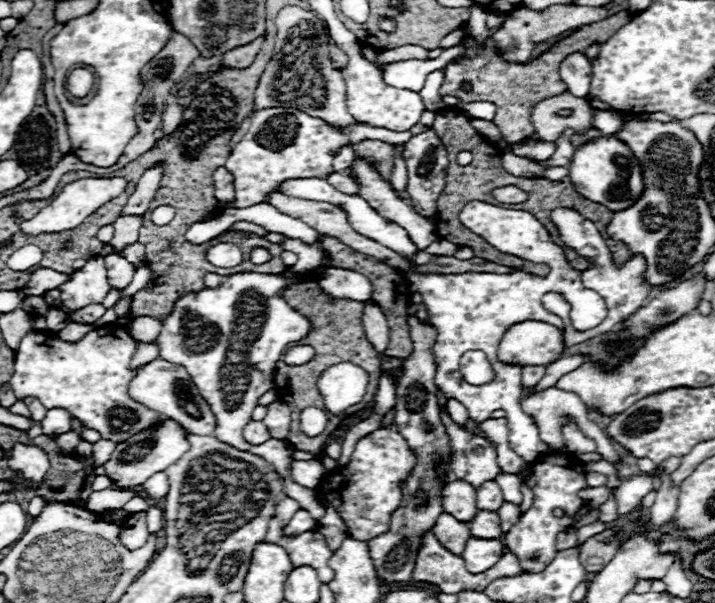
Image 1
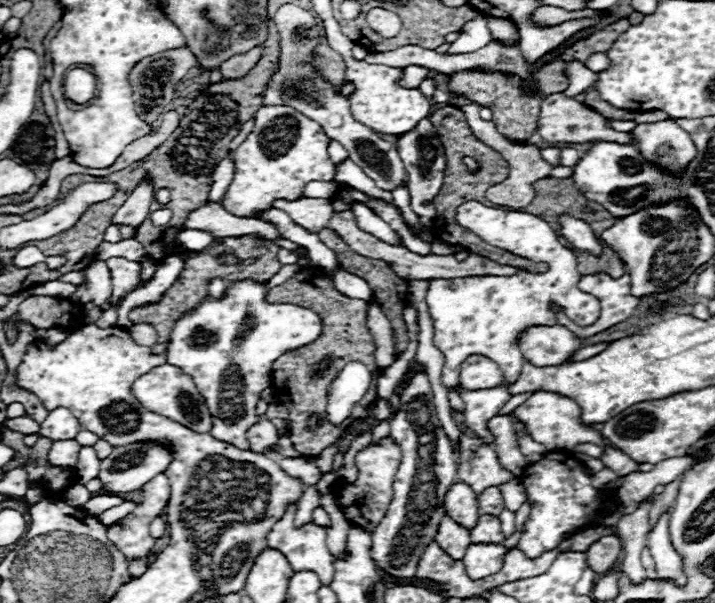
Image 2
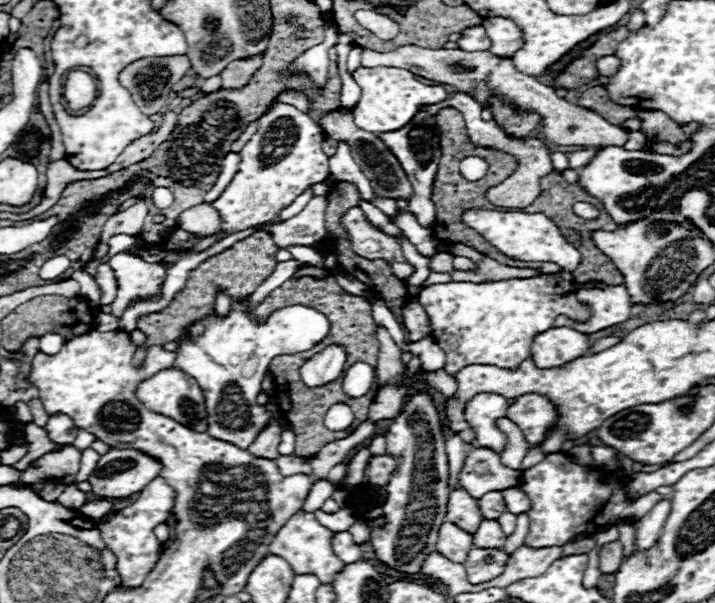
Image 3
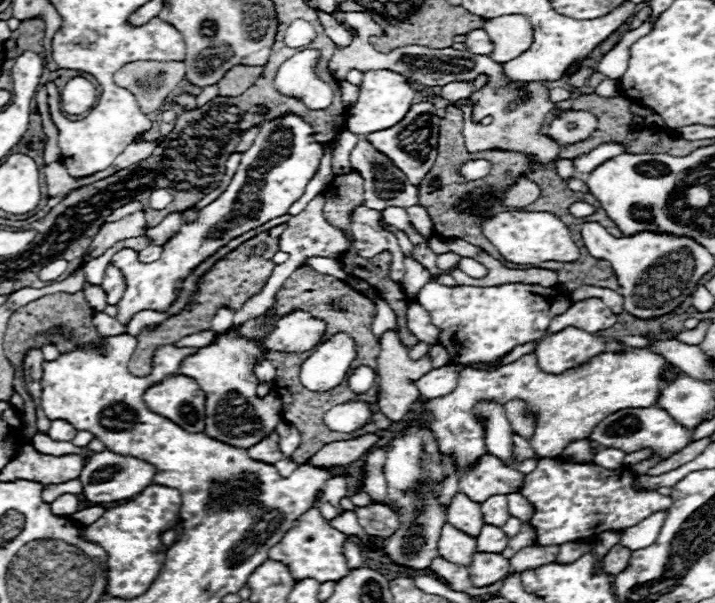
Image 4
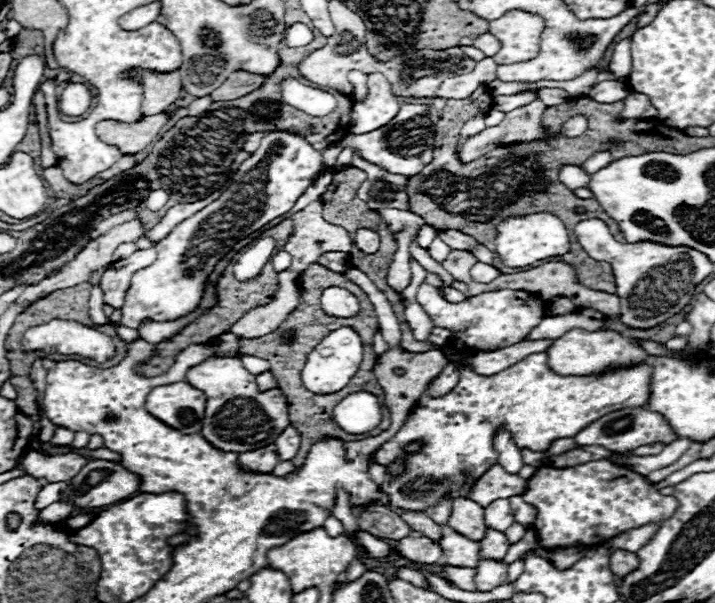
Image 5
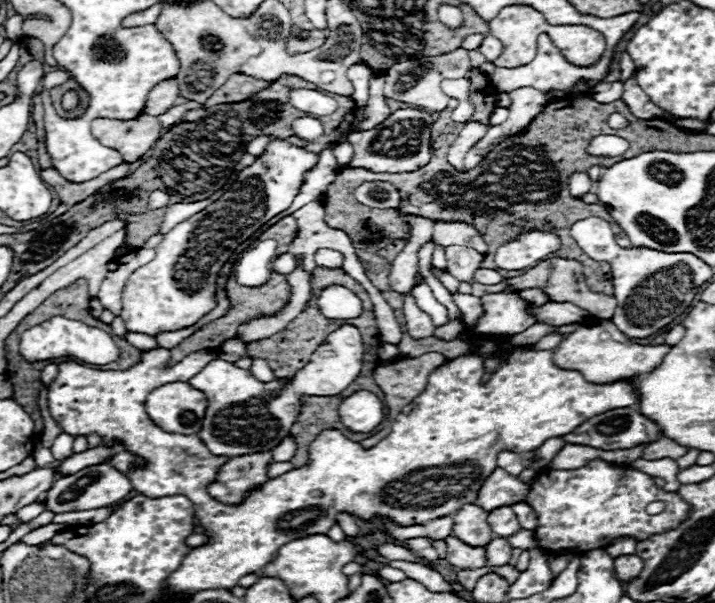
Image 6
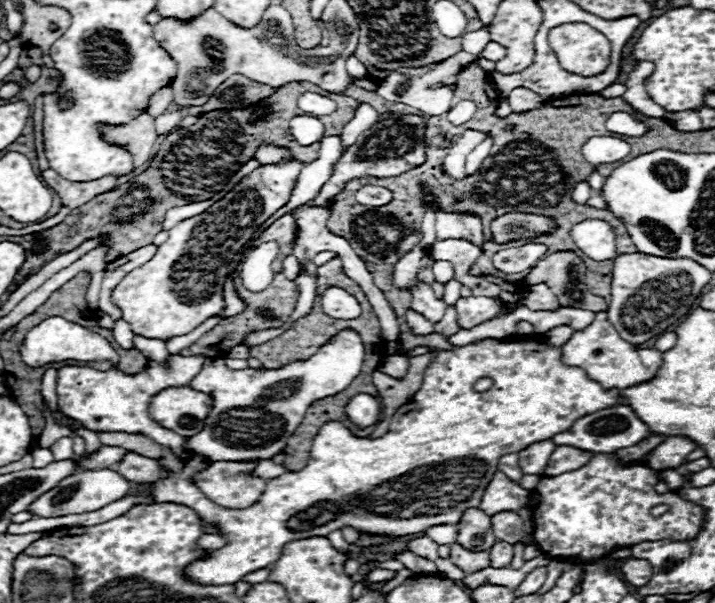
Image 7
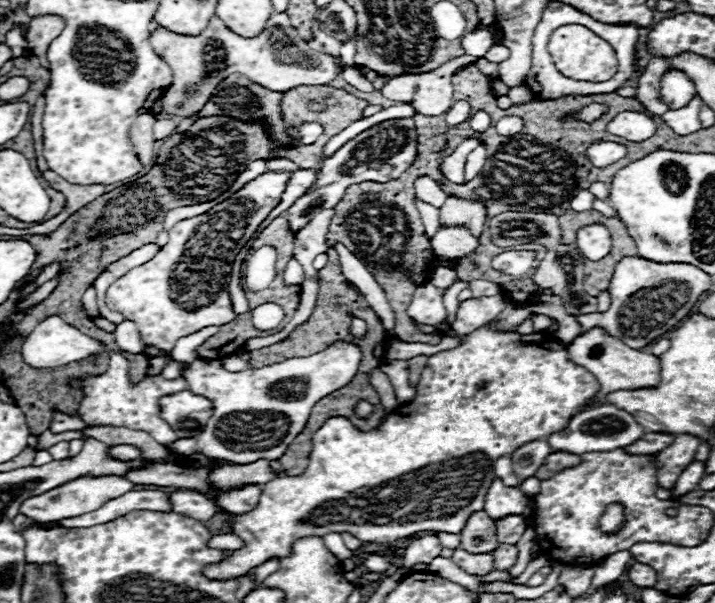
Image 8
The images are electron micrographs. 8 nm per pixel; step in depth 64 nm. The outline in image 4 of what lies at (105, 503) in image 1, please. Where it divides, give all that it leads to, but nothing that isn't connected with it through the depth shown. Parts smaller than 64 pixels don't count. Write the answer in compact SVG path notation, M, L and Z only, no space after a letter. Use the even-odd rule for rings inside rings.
M95 504L74 513L70 518L83 526L88 526L100 518L105 511L106 508L102 504Z

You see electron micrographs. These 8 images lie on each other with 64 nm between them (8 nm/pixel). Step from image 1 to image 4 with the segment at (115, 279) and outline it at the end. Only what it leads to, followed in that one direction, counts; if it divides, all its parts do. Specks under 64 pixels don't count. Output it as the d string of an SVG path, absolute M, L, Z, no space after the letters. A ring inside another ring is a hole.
M288 112L274 120L260 124L260 132L254 144L242 152L242 162L228 188L212 204L200 210L200 224L182 226L166 244L160 260L152 264L140 264L137 254L130 248L112 256L110 264L122 270L126 280L126 292L116 304L116 318L126 324L132 314L154 308L168 310L174 302L174 290L192 268L204 258L212 256L220 246L226 246L232 238L288 212L288 208L304 194L306 184L318 172L322 160L322 144L314 140L314 130L300 116Z

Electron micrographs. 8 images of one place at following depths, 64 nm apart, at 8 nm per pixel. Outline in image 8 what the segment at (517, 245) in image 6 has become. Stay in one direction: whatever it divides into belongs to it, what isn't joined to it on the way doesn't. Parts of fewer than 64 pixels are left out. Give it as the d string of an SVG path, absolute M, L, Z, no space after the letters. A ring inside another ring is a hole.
M510 250L498 254L492 260L492 266L502 272L528 272L534 260L536 260L536 252L532 250Z

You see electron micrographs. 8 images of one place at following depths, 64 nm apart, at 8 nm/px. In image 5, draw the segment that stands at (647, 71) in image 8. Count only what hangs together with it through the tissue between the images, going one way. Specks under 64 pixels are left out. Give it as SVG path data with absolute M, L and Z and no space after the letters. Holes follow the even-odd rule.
M628 92L624 98L624 116L626 118L640 118L640 120L650 120L658 116L658 110L648 102L644 94L638 92Z

